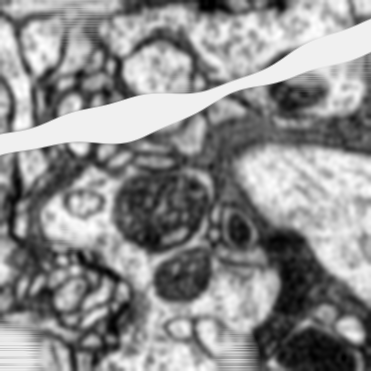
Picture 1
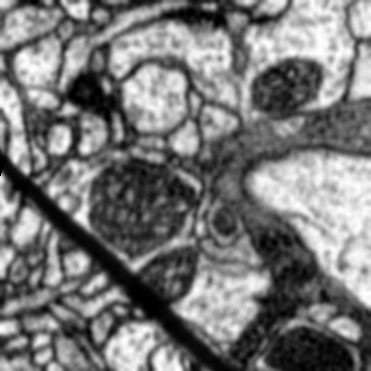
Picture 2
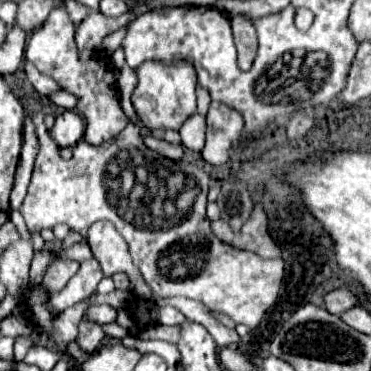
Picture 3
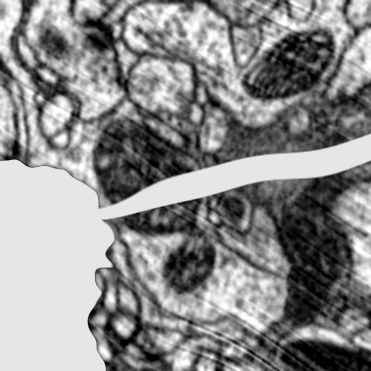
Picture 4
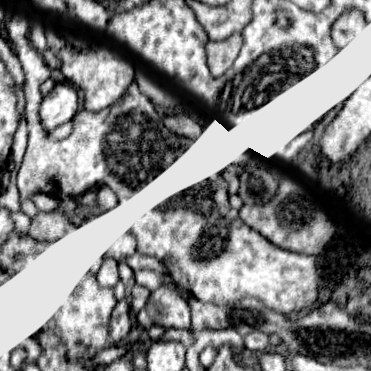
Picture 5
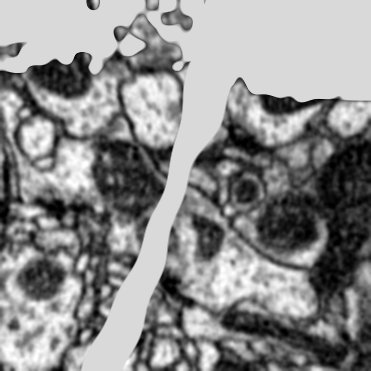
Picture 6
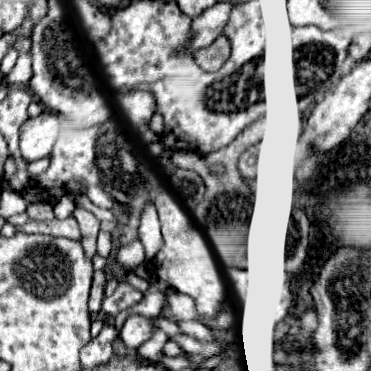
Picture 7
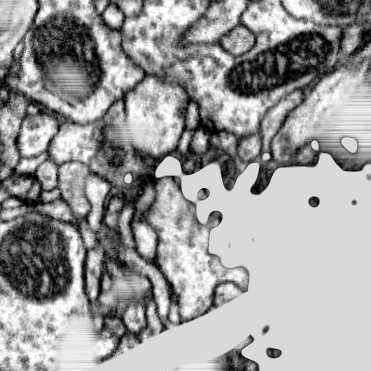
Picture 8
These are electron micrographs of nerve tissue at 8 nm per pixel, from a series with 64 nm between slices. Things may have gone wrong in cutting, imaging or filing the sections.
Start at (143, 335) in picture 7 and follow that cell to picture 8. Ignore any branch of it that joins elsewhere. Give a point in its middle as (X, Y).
(135, 316)

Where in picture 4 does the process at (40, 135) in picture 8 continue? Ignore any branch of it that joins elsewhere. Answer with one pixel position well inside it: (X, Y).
(56, 113)

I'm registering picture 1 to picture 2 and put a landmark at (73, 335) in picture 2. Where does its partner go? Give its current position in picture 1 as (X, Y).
(61, 361)

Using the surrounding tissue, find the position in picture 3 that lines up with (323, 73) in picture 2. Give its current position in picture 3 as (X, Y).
(328, 68)

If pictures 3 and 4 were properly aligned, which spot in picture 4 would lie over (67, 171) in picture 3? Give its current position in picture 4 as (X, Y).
(63, 157)

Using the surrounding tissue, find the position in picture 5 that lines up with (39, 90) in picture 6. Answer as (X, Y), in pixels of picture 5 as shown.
(60, 59)

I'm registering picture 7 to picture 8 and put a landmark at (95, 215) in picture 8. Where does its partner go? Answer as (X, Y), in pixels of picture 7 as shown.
(104, 225)

